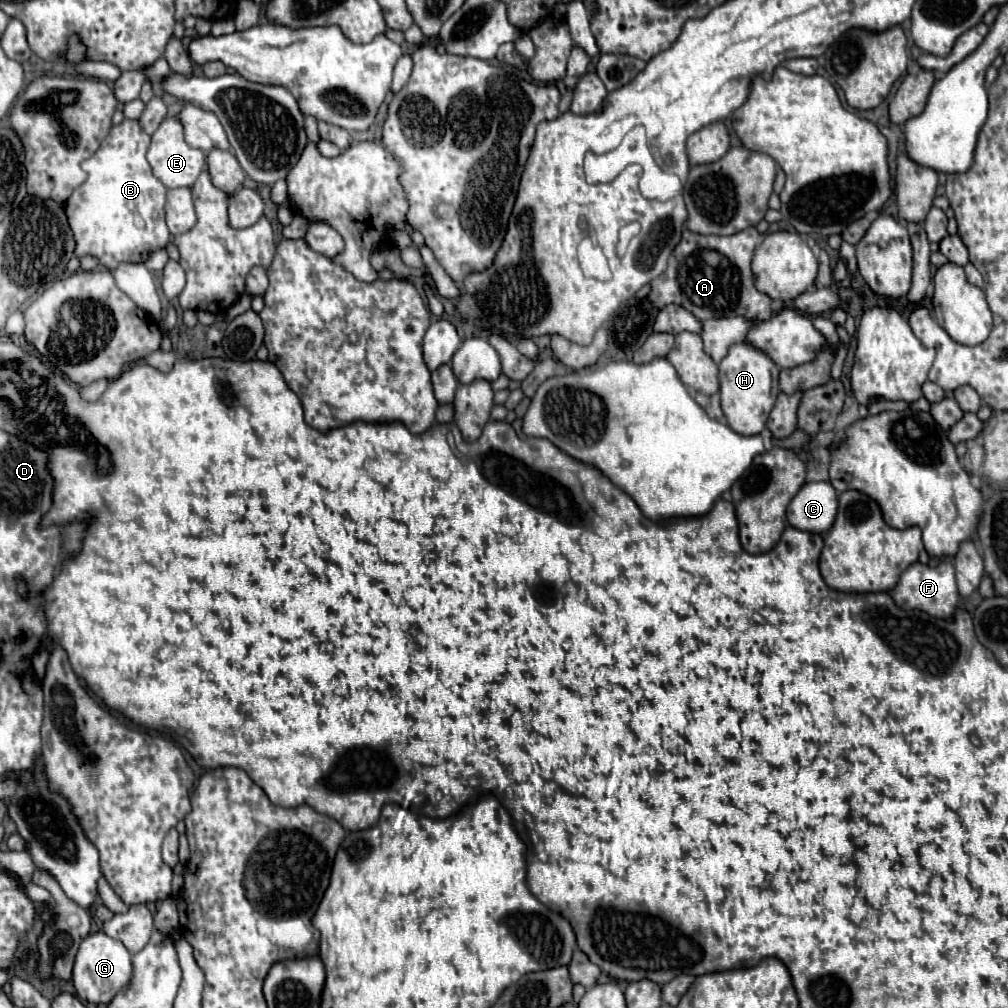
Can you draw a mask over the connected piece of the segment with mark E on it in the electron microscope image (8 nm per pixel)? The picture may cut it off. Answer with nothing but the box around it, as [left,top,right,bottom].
[147,117,205,189]

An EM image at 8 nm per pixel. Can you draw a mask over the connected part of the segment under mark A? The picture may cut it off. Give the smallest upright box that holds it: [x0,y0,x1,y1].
[649,229,773,321]

